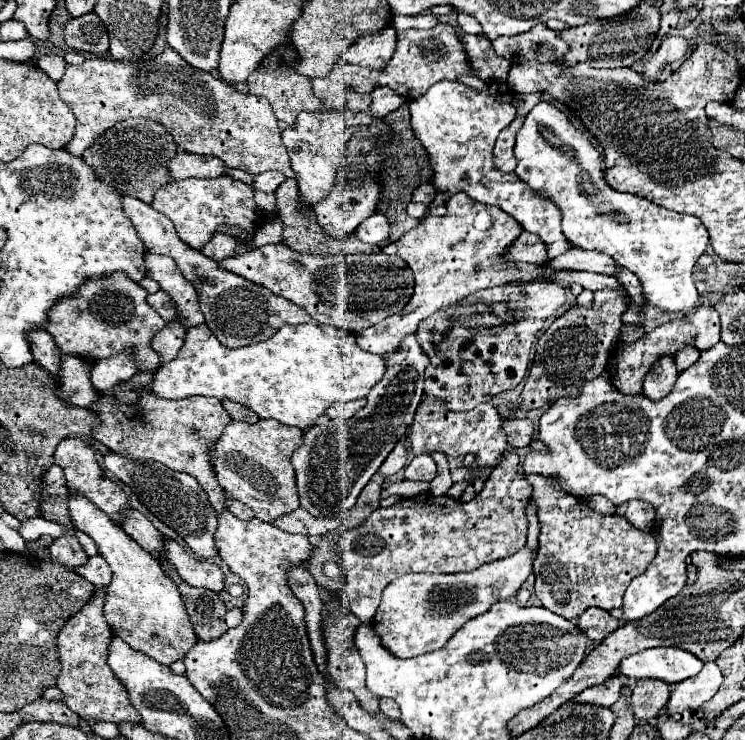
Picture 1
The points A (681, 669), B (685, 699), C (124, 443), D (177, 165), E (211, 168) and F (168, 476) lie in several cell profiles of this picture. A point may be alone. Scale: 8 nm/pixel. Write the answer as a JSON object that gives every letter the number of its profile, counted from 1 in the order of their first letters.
{"A":1,"B":2,"C":3,"D":4,"E":4,"F":5}

